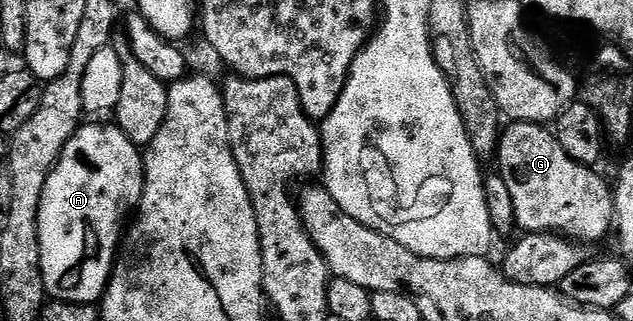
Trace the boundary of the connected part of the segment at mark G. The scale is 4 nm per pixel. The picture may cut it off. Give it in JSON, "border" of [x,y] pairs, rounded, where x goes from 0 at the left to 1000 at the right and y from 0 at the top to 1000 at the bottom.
{"border":[[[874,402],[858,405],[858,417],[795,414],[787,439],[784,530],[803,573],[809,648],[815,648],[817,713],[915,741],[919,754],[948,751],[962,717],[965,726],[973,692],[965,570],[957,570],[938,523],[900,492]]]}

